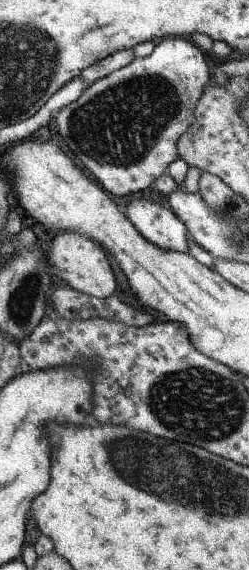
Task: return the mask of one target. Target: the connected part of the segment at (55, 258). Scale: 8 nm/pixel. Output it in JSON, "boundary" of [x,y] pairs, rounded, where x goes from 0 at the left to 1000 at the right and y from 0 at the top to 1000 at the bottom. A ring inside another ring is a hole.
{"boundary":[[[257,405],[217,412],[197,425],[193,453],[205,475],[257,491],[273,502],[337,516],[422,525],[466,509],[466,491],[442,470],[442,460],[418,446],[410,433],[365,418],[325,412],[305,405]]]}

